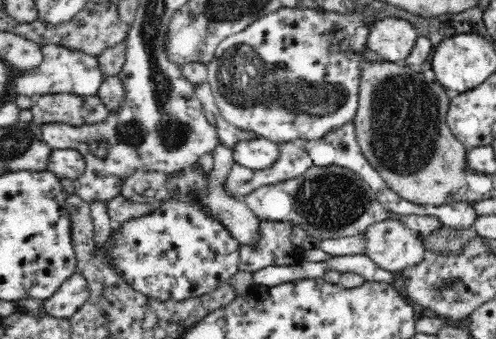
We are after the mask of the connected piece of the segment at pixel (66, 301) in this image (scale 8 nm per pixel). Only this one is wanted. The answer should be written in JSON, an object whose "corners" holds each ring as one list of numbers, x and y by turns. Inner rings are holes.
{"corners":[[77,271,71,277,67,277,51,297,37,299,37,302,41,311,68,320,87,301,87,297,89,297,87,280]]}

